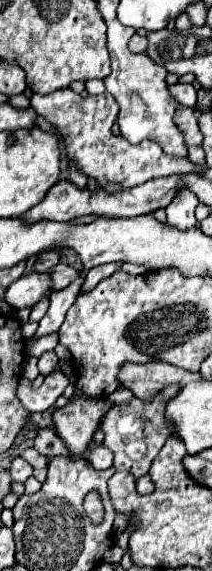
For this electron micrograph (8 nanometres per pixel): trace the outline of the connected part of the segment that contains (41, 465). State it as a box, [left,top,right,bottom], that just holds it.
[21,448,49,482]

